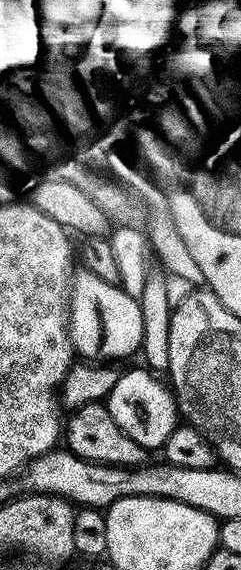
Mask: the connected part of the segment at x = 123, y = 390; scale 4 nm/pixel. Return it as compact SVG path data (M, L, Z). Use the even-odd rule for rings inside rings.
M147 368L121 372L120 378L109 391L106 404L114 422L133 441L147 451L159 450L178 424L176 398L169 386L160 382L161 378Z

